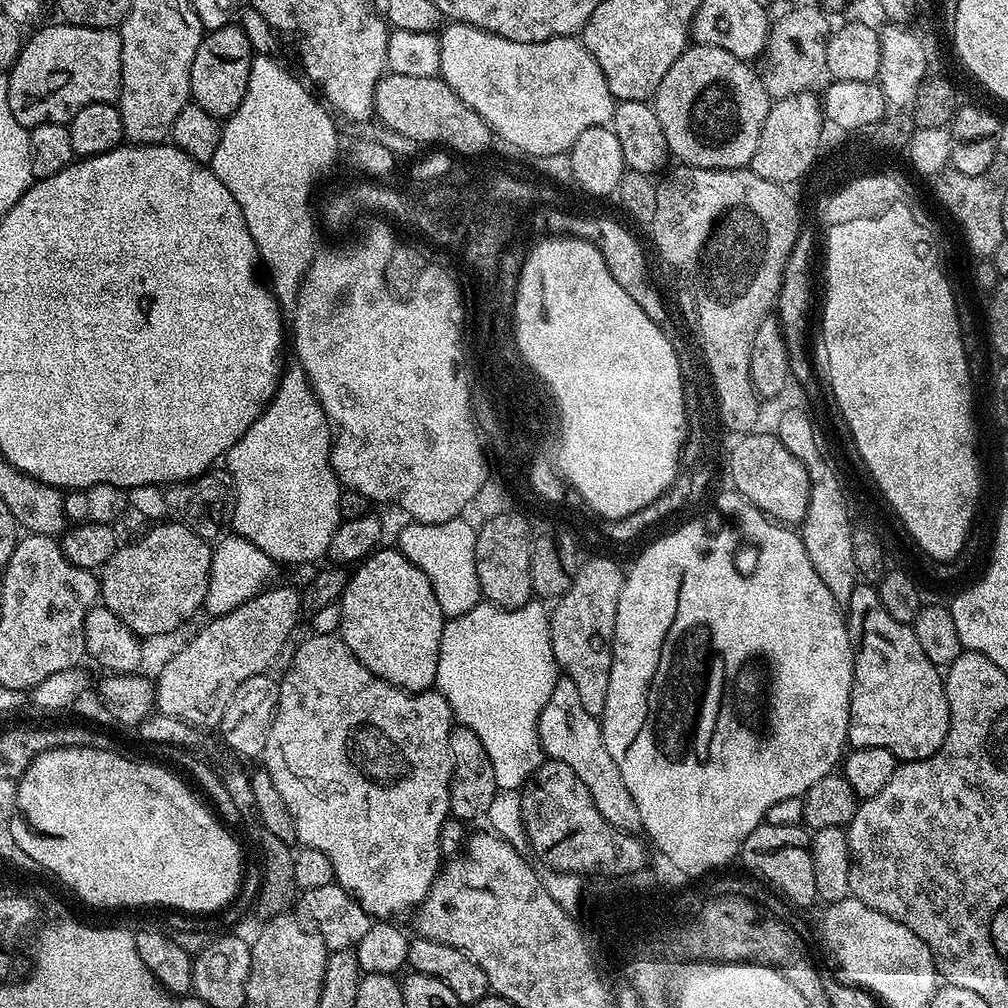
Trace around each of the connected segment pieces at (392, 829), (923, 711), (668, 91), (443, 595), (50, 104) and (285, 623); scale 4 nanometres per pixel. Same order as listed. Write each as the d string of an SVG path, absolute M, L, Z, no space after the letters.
M339 635L312 636L300 644L300 649L293 651L291 664L283 669L279 677L280 697L276 713L270 726L270 734L266 734L266 746L262 757L263 771L278 786L278 794L282 794L282 802L286 802L286 810L290 810L290 818L294 818L294 830L297 841L305 848L318 850L326 857L332 867L335 883L341 884L352 893L352 897L360 903L369 916L373 918L396 918L399 912L415 909L430 890L436 875L442 867L440 850L440 831L450 818L450 790L452 789L452 755L450 754L450 734L454 727L452 708L448 700L438 690L426 692L405 692L403 688L394 686L382 678L378 678L340 639Z
M857 583L846 605L848 637L852 640L852 697L848 744L852 748L885 748L896 755L897 761L925 760L944 744L950 726L948 699L944 693L944 676L930 658L926 658L911 627L894 618L882 606L880 593L871 583Z
M693 43L666 70L666 78L658 86L654 109L668 143L668 151L681 165L689 168L747 168L758 150L758 138L770 107L768 91L760 81L760 73L749 61L734 58L718 46Z
M463 518L447 520L444 523L408 523L398 538L398 548L403 555L430 580L439 608L447 619L469 613L481 603L483 592L478 582L476 558L477 529L472 528Z
M67 22L40 28L20 46L16 65L7 73L10 114L29 130L43 124L67 124L82 106L119 101L122 42L116 28L87 28Z
M269 586L260 592L254 598L250 598L242 606L238 606L234 610L230 610L224 616L217 616L209 619L208 625L193 638L189 644L184 644L168 661L164 664L164 669L160 672L160 677L156 676L155 683L155 707L161 713L173 716L177 720L184 720L186 723L195 725L200 730L219 725L222 714L226 710L226 702L230 702L230 698L234 698L234 690L238 690L238 686L242 686L242 682L246 682L246 678L254 678L255 676L267 673L273 667L273 660L279 654L279 650L289 643L288 635L296 628L296 619L300 616L300 596L292 588L276 588L277 586Z

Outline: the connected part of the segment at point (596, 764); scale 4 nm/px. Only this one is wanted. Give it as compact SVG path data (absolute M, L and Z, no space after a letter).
M560 678L538 718L538 738L547 759L562 762L570 766L574 774L578 774L582 786L590 790L590 798L594 798L594 806L598 806L598 814L602 814L602 818L606 818L610 826L623 832L639 833L641 827L638 806L634 806L634 797L630 790L626 790L626 782L622 782L622 774L618 766L614 766L610 750L606 750L600 725L601 721L597 717L582 710L582 701L578 699L574 682Z

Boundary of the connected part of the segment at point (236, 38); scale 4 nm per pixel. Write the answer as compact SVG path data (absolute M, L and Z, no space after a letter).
M233 22L211 29L198 46L198 54L194 54L194 62L190 66L192 100L199 108L206 110L206 114L217 118L230 117L238 110L250 78L254 49L238 24Z

